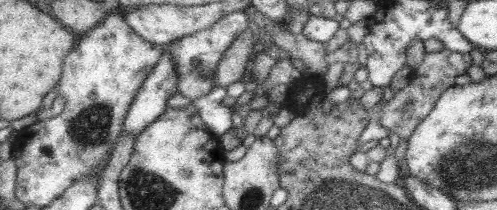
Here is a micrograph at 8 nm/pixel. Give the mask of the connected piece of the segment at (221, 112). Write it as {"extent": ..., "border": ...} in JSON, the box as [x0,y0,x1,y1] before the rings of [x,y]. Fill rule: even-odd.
{"extent":[192,86,232,137],"border":[[[216,86],[210,93],[192,101],[202,123],[217,137],[231,128],[232,109],[220,104],[223,97],[226,97],[226,88]]]}

